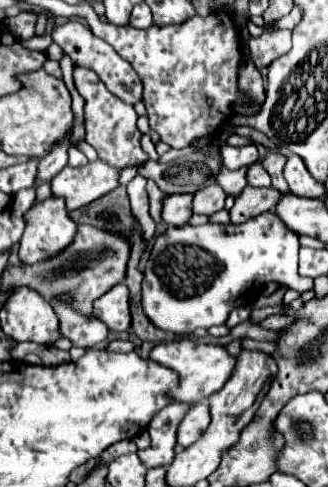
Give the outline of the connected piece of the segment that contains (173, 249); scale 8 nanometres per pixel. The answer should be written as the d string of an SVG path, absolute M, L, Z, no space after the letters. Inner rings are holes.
M264 212L246 220L244 224L202 224L202 226L180 226L168 228L160 234L152 246L150 258L144 270L142 282L142 308L154 326L166 332L186 334L196 328L220 326L226 322L228 314L242 306L250 304L262 284L280 282L290 288L304 292L312 288L312 278L302 278L298 274L298 236L292 234L274 212Z

